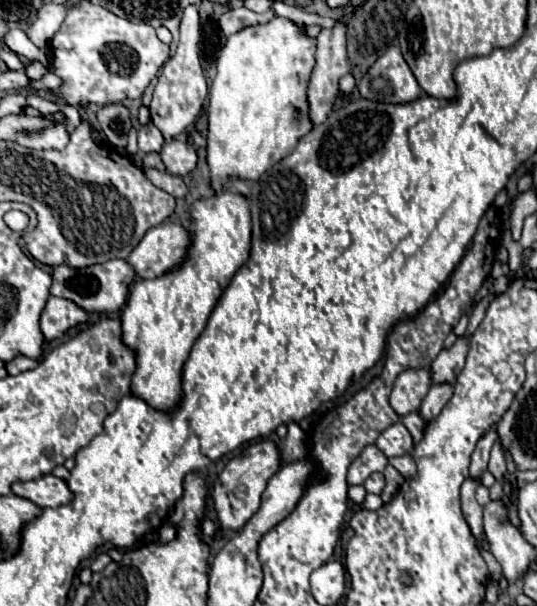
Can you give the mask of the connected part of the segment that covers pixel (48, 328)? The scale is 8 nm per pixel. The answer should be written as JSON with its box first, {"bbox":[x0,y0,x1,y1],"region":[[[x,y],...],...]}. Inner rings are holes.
{"bbox":[41,297,89,339],"region":[[[49,297],[41,313],[41,331],[47,339],[63,337],[71,327],[81,325],[89,319],[87,311],[77,303],[63,297]]]}

